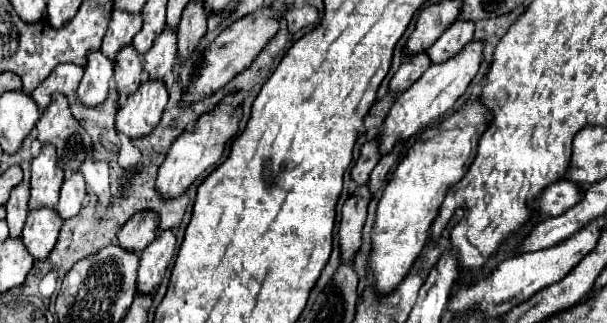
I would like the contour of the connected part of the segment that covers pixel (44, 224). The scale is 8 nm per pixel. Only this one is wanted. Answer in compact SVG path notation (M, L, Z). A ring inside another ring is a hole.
M53 208L31 210L23 228L23 242L35 260L45 260L53 250L63 220Z

